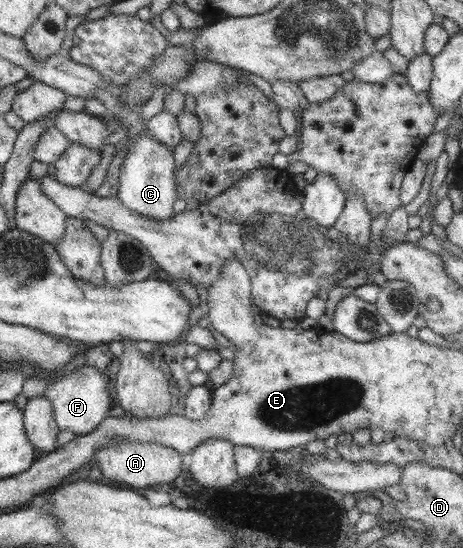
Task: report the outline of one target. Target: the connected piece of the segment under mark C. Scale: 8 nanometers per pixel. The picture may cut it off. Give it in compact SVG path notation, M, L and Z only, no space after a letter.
M163 108L148 120L144 129L136 134L136 139L127 144L123 161L119 165L119 186L116 194L122 206L154 222L168 220L175 215L172 203L176 199L176 182L173 179L176 166L171 150L181 138L176 117Z

